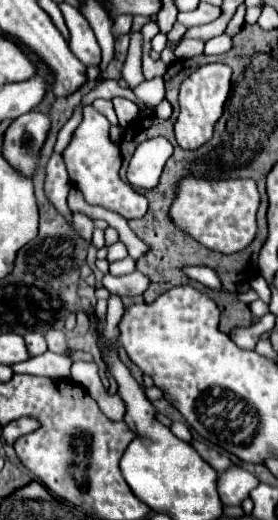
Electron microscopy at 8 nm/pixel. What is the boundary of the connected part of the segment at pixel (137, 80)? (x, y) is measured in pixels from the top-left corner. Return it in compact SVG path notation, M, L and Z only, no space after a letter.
M141 32L131 34L128 55L122 69L122 78L133 90L145 79L141 68L143 37Z

